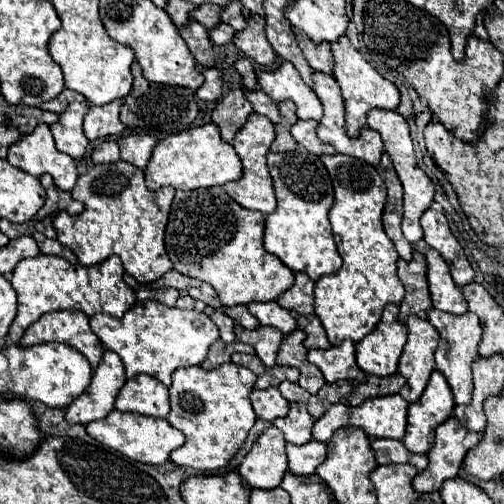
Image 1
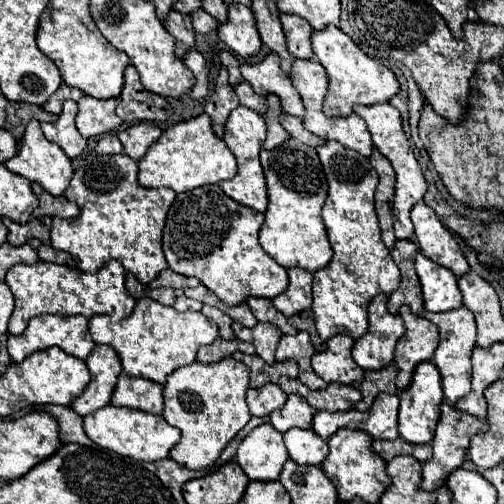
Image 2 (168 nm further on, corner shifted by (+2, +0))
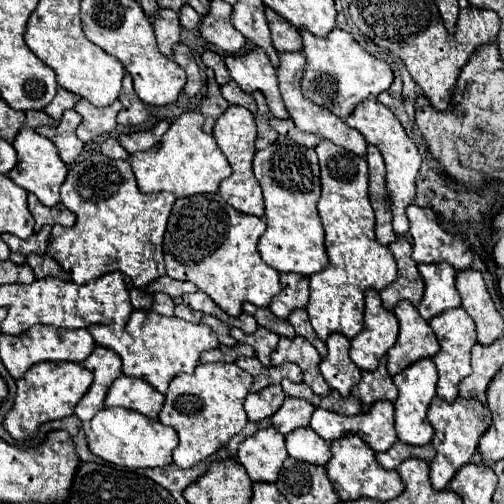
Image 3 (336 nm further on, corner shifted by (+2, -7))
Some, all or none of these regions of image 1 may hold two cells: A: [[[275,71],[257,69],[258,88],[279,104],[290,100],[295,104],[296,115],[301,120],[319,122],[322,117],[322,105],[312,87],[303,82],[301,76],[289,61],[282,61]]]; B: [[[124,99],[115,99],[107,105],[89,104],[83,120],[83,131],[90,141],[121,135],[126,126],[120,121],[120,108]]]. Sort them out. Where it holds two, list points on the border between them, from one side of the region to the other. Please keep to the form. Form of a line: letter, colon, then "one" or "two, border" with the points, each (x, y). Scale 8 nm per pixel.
A: one
B: one

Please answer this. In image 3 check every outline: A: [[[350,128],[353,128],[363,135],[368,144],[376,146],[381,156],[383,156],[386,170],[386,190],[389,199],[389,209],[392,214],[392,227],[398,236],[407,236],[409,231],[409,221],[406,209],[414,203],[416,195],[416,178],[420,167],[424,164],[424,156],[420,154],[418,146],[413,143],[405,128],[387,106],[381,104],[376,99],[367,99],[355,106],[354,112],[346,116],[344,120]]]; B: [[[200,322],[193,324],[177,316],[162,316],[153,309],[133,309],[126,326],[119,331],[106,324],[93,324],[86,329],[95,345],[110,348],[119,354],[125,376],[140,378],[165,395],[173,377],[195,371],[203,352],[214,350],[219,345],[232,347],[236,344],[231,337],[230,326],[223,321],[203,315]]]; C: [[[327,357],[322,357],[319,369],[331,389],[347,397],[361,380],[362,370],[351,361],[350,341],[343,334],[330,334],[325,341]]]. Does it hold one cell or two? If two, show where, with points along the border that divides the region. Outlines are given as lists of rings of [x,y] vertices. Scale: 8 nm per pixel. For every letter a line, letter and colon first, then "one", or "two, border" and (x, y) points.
A: one
B: two, border (201, 323), (205, 323), (212, 330), (220, 344)
C: one

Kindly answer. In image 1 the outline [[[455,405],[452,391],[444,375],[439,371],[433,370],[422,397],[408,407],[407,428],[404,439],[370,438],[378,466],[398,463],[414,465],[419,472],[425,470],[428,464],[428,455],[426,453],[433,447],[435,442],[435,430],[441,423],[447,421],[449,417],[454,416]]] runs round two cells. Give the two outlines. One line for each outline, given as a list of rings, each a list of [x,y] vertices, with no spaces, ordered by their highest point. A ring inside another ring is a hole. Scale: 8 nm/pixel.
[[[433,370],[422,397],[408,407],[405,447],[411,453],[426,454],[433,447],[437,427],[454,416],[455,405],[444,375]]]
[[[370,438],[370,443],[378,466],[390,463],[409,464],[414,465],[419,472],[427,467],[428,455],[411,453],[402,440]]]

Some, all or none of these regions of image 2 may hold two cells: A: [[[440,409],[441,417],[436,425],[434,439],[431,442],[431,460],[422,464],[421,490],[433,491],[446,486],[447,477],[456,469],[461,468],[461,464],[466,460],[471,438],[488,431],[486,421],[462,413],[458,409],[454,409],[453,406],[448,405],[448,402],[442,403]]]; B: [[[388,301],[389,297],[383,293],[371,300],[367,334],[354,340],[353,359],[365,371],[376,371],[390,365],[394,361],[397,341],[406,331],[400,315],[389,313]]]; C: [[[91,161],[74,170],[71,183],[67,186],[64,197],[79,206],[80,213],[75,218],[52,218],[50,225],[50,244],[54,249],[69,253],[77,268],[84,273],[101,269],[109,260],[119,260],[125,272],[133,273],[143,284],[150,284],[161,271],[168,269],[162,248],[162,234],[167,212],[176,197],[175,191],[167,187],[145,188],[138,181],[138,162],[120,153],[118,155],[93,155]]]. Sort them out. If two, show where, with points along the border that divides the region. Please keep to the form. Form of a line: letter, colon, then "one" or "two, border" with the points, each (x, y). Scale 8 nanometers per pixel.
A: one
B: one
C: one

